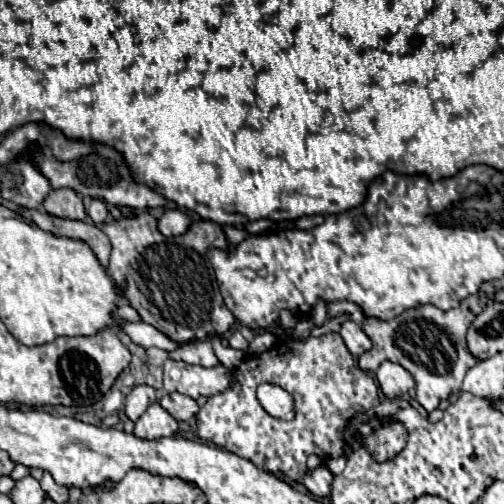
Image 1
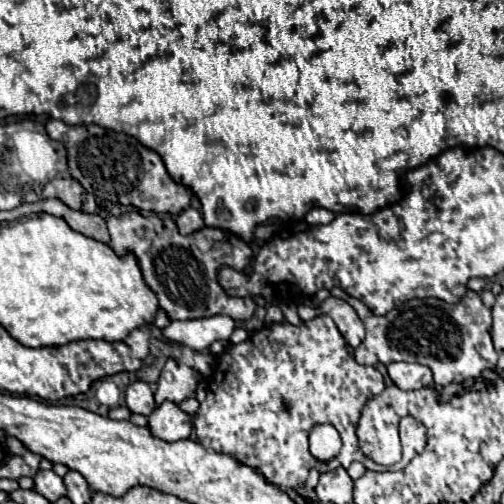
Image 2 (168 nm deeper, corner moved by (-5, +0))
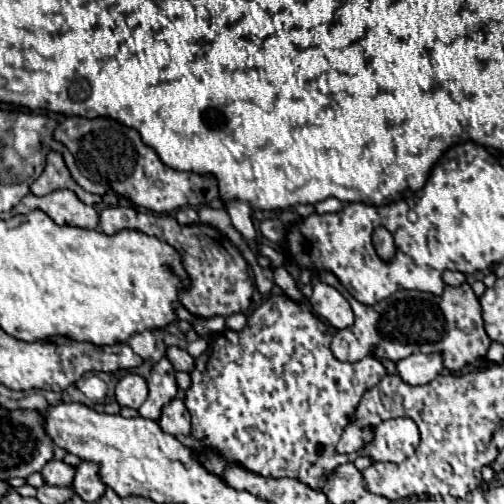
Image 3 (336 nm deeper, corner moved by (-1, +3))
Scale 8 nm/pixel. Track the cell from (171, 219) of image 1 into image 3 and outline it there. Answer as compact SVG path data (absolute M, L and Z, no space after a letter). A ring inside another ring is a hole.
M183 207L183 209L179 209L179 211L175 213L175 219L177 219L181 225L195 225L195 223L199 221L199 215L197 215L197 211L191 209L191 207Z

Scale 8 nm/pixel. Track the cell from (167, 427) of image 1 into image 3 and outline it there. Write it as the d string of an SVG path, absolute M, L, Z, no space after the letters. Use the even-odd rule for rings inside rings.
M173 399L171 403L167 403L161 411L159 417L159 427L169 433L169 435L189 435L191 429L191 421L189 421L189 411L185 407L185 403L181 399Z

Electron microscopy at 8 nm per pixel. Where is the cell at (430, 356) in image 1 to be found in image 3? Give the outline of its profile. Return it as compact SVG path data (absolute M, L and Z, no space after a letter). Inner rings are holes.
M323 273L323 281L335 287L349 301L355 313L355 325L337 331L331 343L333 355L341 361L359 361L367 355L375 355L397 363L399 359L405 359L419 351L425 355L439 353L449 373L461 373L487 355L491 339L483 329L481 305L469 283L463 283L459 287L447 285L441 297L421 291L397 291L389 299L367 307L353 299L333 273Z

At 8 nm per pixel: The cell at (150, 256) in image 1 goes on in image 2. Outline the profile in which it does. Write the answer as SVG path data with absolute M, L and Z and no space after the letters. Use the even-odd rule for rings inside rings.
M137 210L123 212L119 218L107 218L107 228L111 234L109 246L119 256L133 252L139 258L145 282L157 294L161 308L173 320L191 320L225 314L235 322L245 322L253 316L255 300L251 296L229 296L217 282L221 266L235 266L235 258L247 258L247 266L251 264L253 252L249 244L237 238L235 234L205 226L193 234L181 236L173 218L157 214L147 218L141 216Z

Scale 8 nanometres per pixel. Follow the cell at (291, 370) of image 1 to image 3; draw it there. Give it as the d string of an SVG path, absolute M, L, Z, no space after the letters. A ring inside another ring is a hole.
M271 295L247 317L247 325L241 331L233 333L225 329L215 335L209 341L207 353L195 359L191 389L185 397L185 405L189 399L191 437L203 447L223 455L231 465L239 465L261 477L293 477L317 491L323 487L329 471L341 463L355 461L359 455L375 463L401 463L409 459L419 447L421 437L417 423L407 417L383 421L373 427L373 443L367 445L363 453L337 453L337 443L343 427L349 423L349 415L355 411L361 395L383 379L385 367L371 355L355 363L339 361L329 349L331 339L329 327L307 303L295 303L287 295ZM319 445L325 447L323 453L317 453Z

